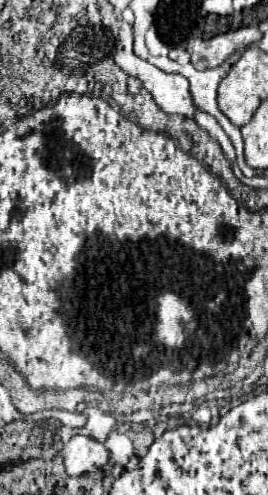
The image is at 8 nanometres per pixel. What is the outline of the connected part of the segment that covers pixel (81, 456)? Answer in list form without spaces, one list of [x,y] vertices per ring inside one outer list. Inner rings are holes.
[[[75,434],[63,446],[61,456],[65,460],[65,470],[69,476],[97,472],[109,460],[109,452],[101,442],[97,442],[95,438],[89,438],[89,436],[81,436],[81,434]]]

